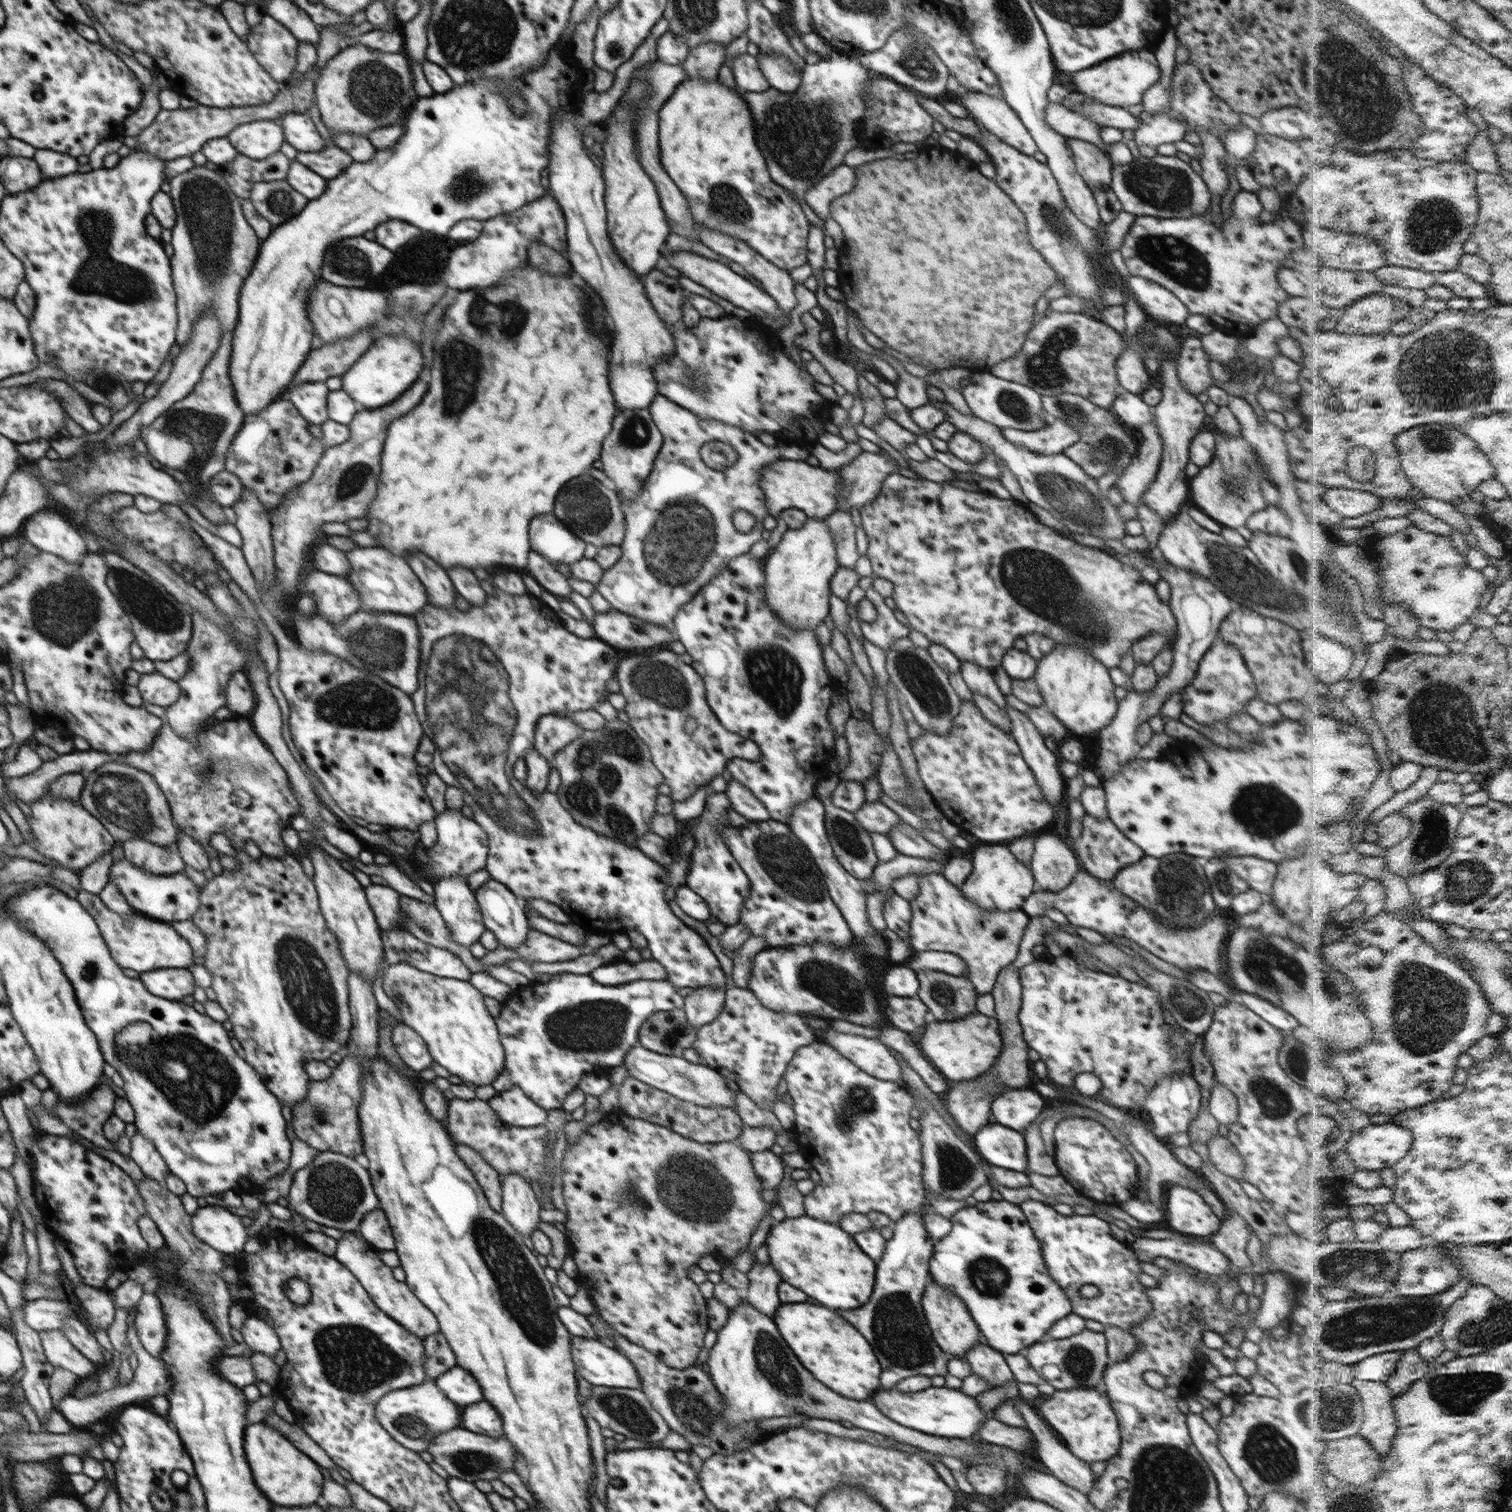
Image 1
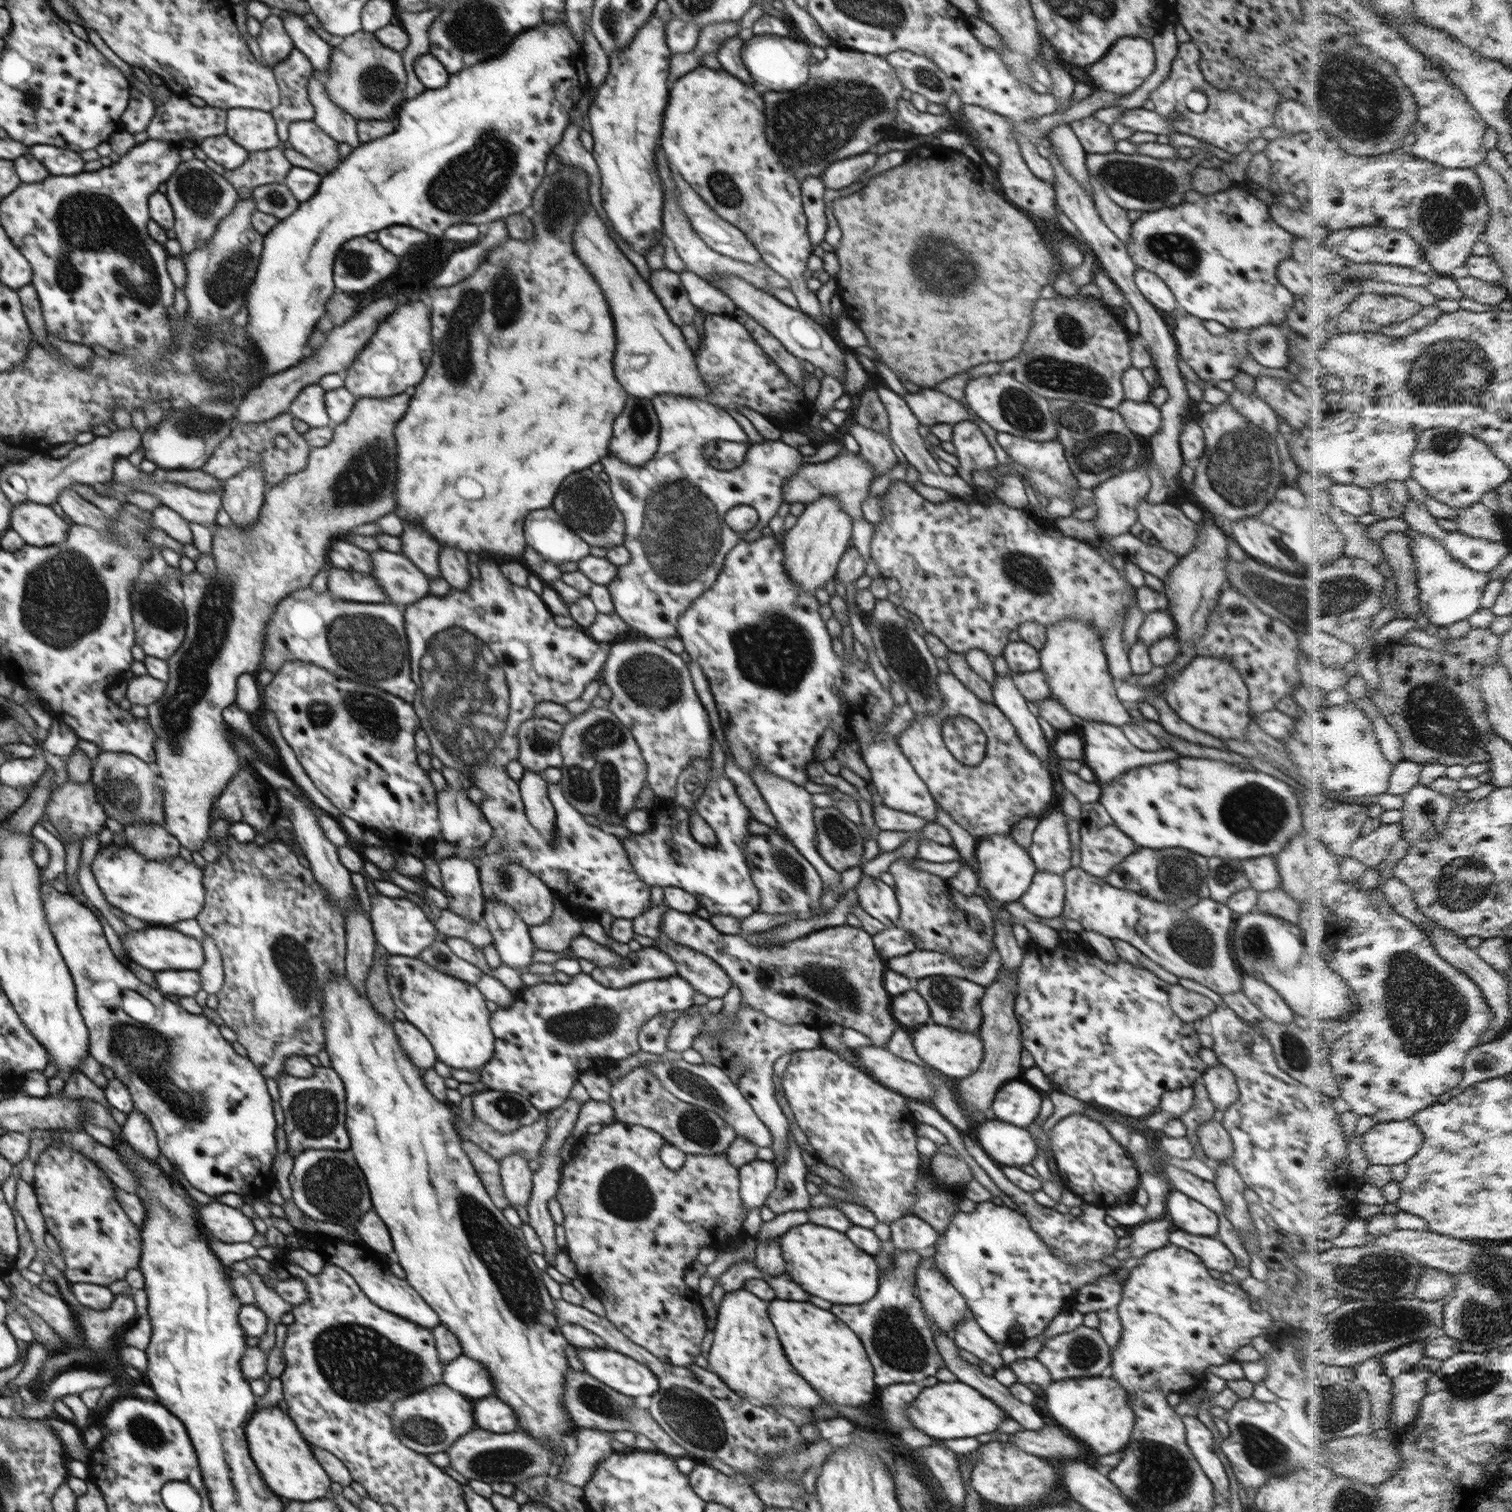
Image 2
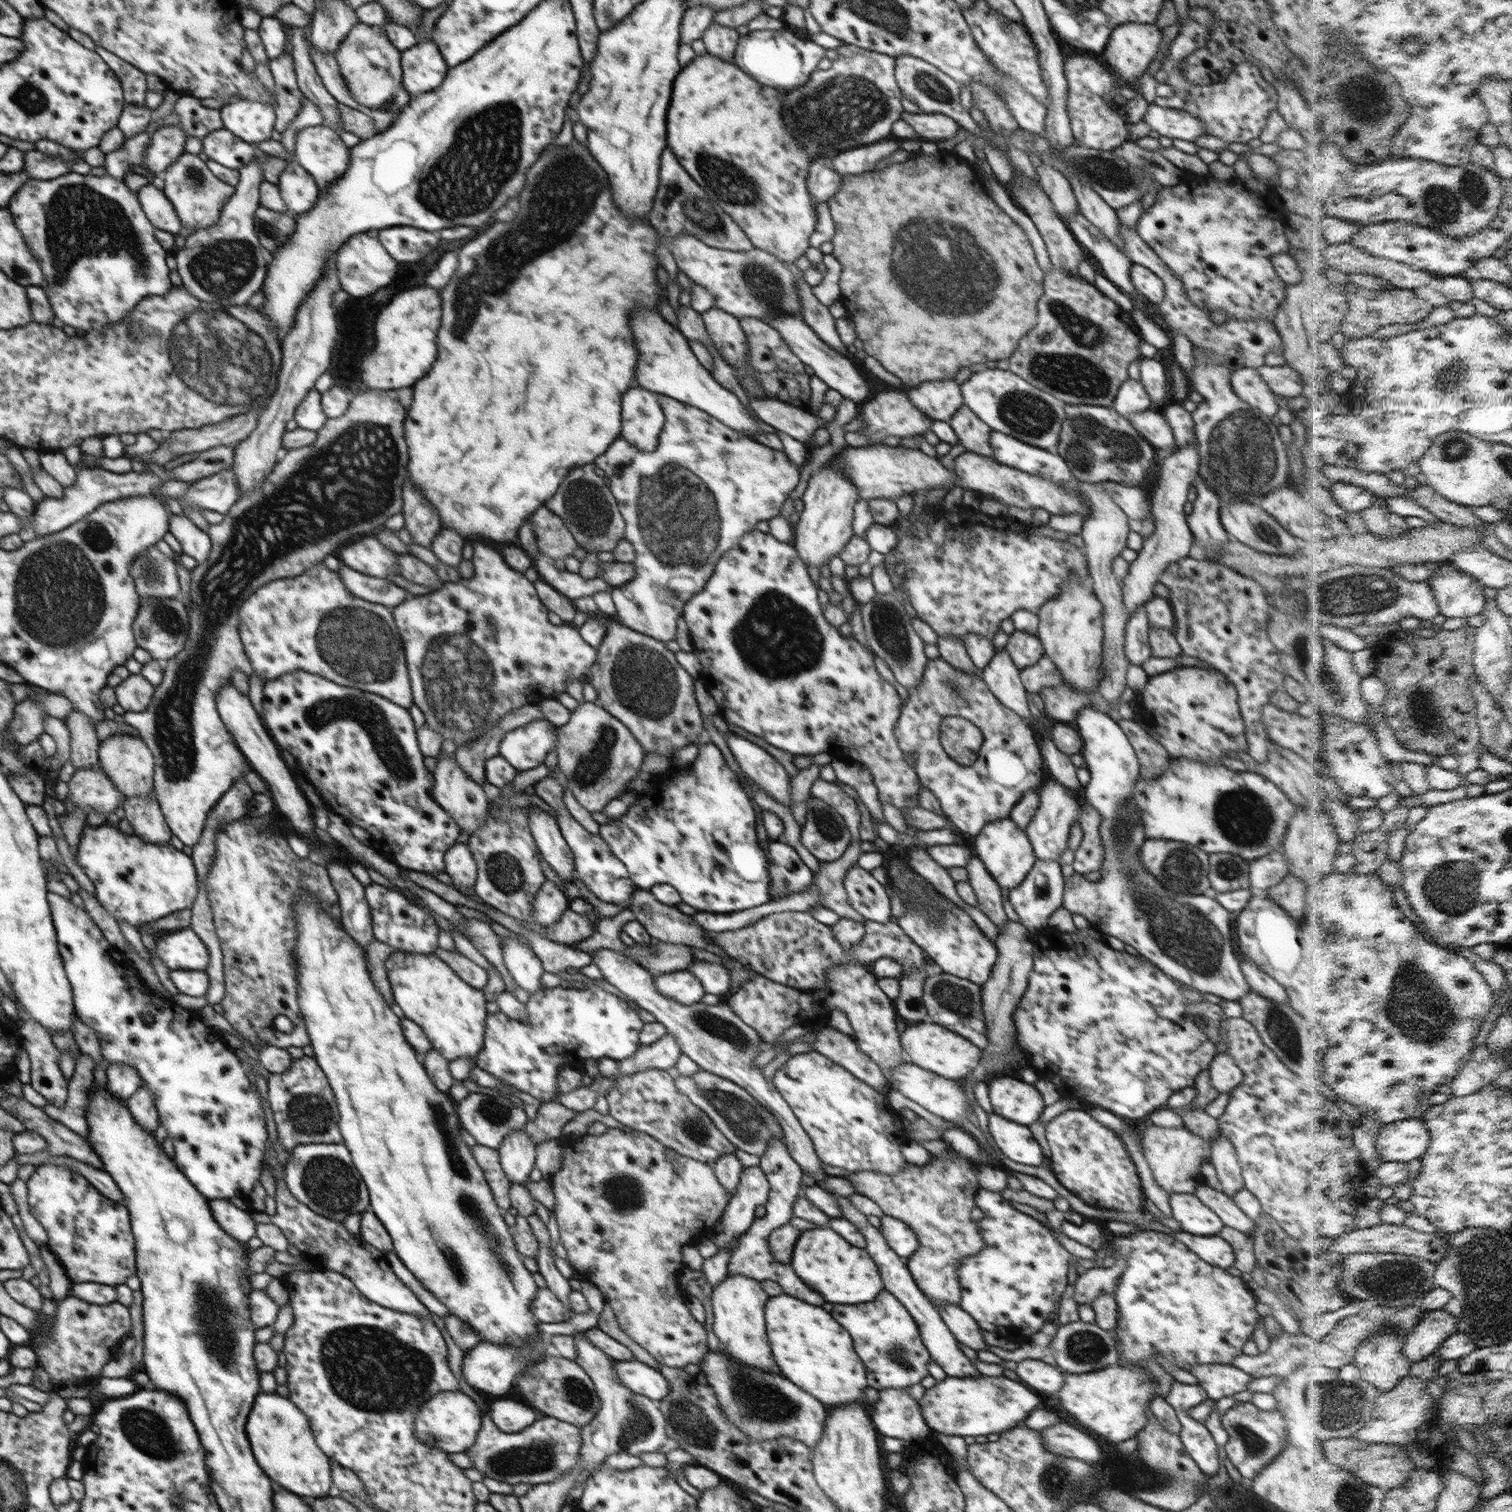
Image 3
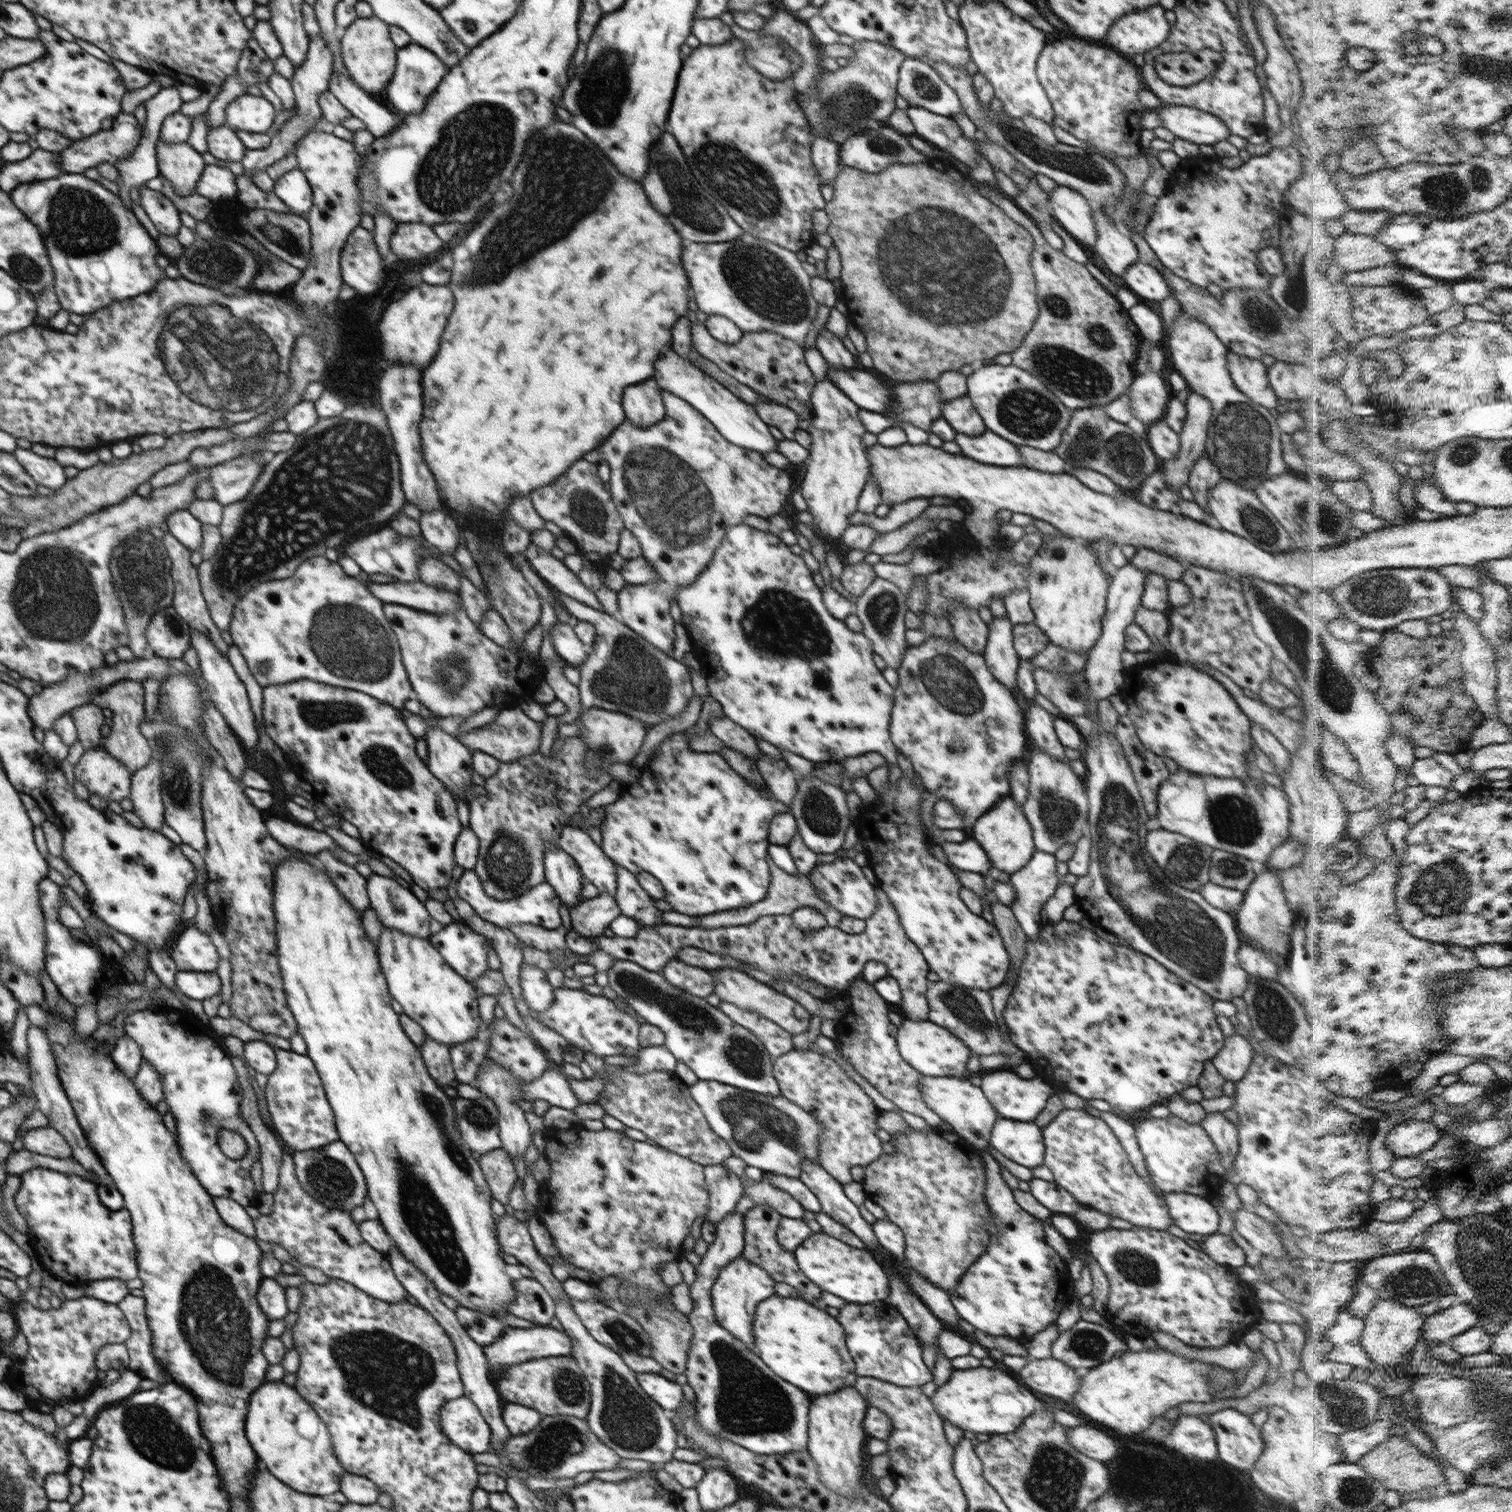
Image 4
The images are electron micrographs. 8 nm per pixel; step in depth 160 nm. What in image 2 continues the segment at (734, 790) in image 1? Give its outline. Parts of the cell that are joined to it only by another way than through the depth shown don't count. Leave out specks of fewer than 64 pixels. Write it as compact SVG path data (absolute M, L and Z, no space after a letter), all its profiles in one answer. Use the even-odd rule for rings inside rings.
M733 755L725 763L725 775L732 781L734 788L744 803L749 808L752 818L762 824L770 826L772 829L778 829L778 822L775 816L770 812L770 807L760 794L755 782L750 775L742 772L740 767L735 763Z

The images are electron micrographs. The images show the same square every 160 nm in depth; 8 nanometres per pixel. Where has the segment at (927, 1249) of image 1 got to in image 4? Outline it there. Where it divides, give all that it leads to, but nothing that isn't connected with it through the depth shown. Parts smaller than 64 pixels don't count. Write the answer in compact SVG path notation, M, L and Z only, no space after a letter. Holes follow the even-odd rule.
M889 1299L870 1304L846 1303L840 1308L838 1322L846 1330L846 1344L854 1359L856 1375L877 1382L888 1382L896 1386L922 1386L933 1381L933 1372L923 1362L923 1345L906 1322L906 1319L893 1307Z

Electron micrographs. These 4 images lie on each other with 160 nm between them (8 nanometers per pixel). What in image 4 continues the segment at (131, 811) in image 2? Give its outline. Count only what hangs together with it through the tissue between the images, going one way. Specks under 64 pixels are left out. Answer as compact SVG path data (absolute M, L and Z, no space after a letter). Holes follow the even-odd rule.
M132 679L121 680L112 684L104 691L96 693L90 702L102 708L109 708L113 712L111 733L102 738L102 745L114 758L117 758L129 772L136 772L144 768L151 759L152 749L148 740L142 735L139 724L145 718L145 696L143 684Z

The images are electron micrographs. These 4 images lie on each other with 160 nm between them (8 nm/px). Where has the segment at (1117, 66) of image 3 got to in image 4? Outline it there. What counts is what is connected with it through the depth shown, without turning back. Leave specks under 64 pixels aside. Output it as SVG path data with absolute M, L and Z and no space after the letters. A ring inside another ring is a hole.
M1160 5L1144 11L1134 11L1121 16L1108 29L1103 44L1131 59L1134 54L1144 54L1160 46L1171 33L1171 26Z

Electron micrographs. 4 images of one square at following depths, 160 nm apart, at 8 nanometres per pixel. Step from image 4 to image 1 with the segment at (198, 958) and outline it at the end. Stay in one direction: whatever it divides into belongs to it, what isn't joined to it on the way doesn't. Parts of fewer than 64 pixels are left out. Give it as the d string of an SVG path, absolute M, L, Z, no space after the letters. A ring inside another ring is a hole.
M76 888L76 892L75 900L96 921L100 934L110 950L110 955L113 960L116 960L118 966L132 968L136 972L150 972L150 970L161 968L188 969L194 964L190 944L186 939L180 937L180 934L170 924L144 917L136 912L120 916L120 914L112 912L98 895L91 894L84 888Z

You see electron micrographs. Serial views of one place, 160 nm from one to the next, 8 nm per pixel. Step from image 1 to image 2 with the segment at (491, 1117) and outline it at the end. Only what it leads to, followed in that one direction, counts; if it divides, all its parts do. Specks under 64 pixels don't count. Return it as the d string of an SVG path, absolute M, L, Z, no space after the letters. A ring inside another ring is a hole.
M547 1111L541 1112L536 1122L509 1133L494 1130L476 1115L470 1125L462 1117L456 1116L455 1129L462 1140L477 1144L498 1162L504 1161L504 1158L515 1152L519 1152L529 1162L541 1154L542 1145L546 1140Z

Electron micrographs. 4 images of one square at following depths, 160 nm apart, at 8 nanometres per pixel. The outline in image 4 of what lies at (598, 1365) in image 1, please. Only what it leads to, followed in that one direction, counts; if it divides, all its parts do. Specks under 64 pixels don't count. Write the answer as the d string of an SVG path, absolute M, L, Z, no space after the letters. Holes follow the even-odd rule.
M636 1373L637 1382L644 1393L667 1413L673 1413L684 1402L682 1385L659 1374Z

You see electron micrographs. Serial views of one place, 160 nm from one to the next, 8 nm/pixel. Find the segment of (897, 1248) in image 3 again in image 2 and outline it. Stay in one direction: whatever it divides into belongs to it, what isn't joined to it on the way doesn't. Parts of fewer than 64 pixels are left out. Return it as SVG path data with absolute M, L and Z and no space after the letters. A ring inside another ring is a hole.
M908 1214L890 1224L895 1248L917 1251L939 1239L939 1232L919 1216Z

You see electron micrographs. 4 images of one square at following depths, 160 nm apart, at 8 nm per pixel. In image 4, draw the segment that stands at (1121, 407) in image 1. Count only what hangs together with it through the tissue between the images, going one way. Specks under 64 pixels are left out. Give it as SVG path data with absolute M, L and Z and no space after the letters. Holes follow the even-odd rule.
M1162 420L1146 427L1147 442L1153 454L1161 462L1176 460L1181 446L1179 435Z

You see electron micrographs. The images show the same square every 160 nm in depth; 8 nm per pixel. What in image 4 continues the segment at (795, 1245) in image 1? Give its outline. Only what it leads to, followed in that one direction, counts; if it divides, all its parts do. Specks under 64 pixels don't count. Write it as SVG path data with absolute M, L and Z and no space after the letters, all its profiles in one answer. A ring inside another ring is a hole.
M812 1233L796 1252L796 1260L802 1272L818 1284L822 1290L844 1298L847 1303L870 1304L889 1298L889 1278L887 1271L878 1264L866 1248L852 1248L826 1233Z

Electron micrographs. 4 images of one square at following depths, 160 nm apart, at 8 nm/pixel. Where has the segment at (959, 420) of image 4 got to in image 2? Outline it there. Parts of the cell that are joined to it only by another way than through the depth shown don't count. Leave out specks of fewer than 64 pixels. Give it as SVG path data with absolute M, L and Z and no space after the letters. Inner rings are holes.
M961 421L953 425L952 444L956 447L960 467L957 475L972 489L972 471L982 471L998 467L995 452L978 425L970 421Z

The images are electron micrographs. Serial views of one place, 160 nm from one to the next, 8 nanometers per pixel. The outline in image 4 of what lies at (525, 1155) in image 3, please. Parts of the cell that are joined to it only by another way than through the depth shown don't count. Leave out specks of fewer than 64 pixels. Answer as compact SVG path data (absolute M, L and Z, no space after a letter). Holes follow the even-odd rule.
M485 1057L477 1072L477 1078L472 1082L472 1086L484 1093L490 1100L496 1103L499 1112L499 1137L501 1138L502 1148L509 1154L510 1159L514 1160L517 1156L523 1156L532 1142L532 1133L525 1118L525 1112L516 1104L516 1099L523 1098L523 1086L532 1080L517 1078L503 1066L496 1064L491 1058Z

